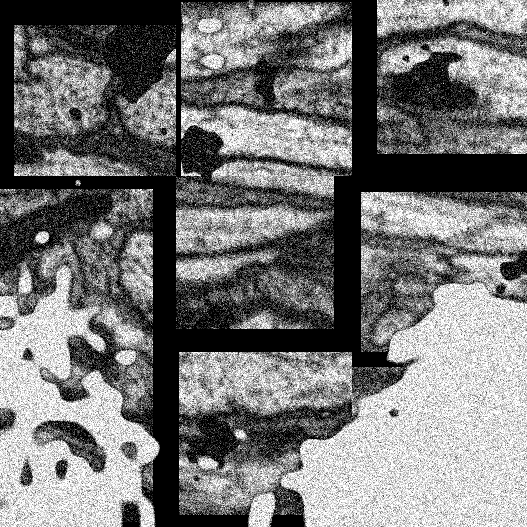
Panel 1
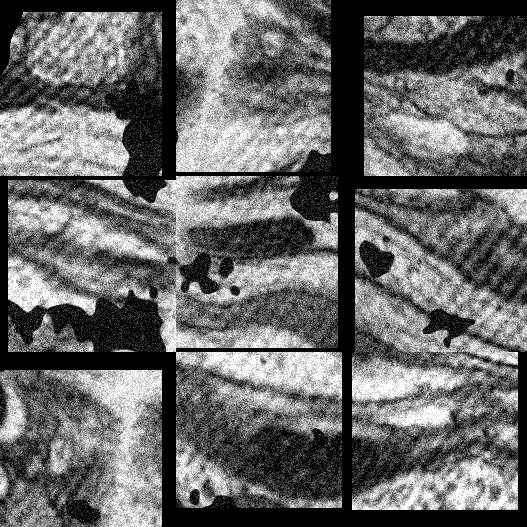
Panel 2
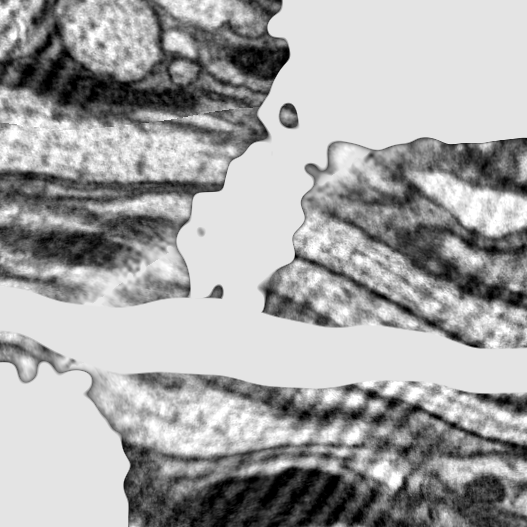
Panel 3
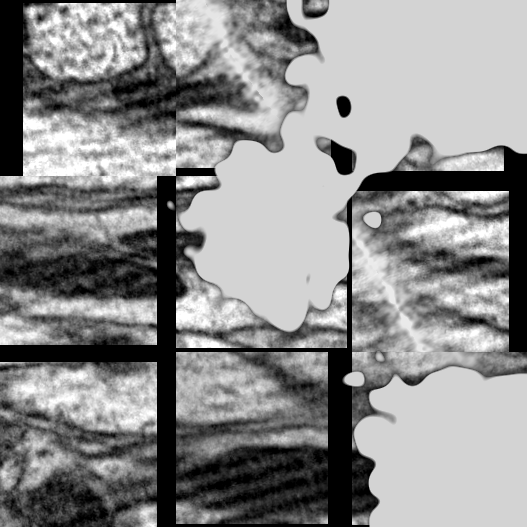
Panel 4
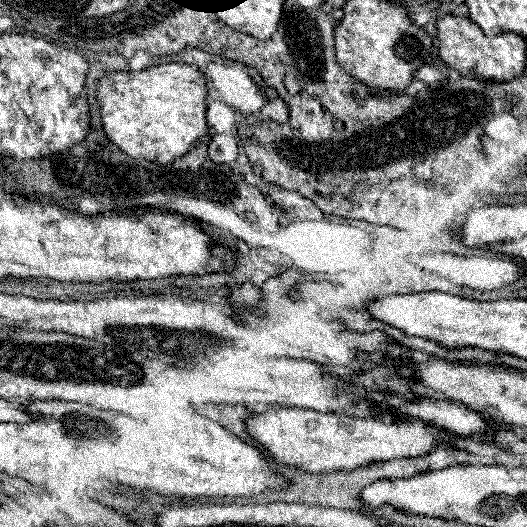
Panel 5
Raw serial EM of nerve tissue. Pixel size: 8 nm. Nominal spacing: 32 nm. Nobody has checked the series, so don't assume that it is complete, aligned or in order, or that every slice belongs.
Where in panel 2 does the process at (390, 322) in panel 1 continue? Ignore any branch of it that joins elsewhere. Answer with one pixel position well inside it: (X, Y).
(60, 452)

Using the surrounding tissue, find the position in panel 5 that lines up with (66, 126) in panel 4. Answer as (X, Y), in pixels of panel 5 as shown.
(8, 205)

